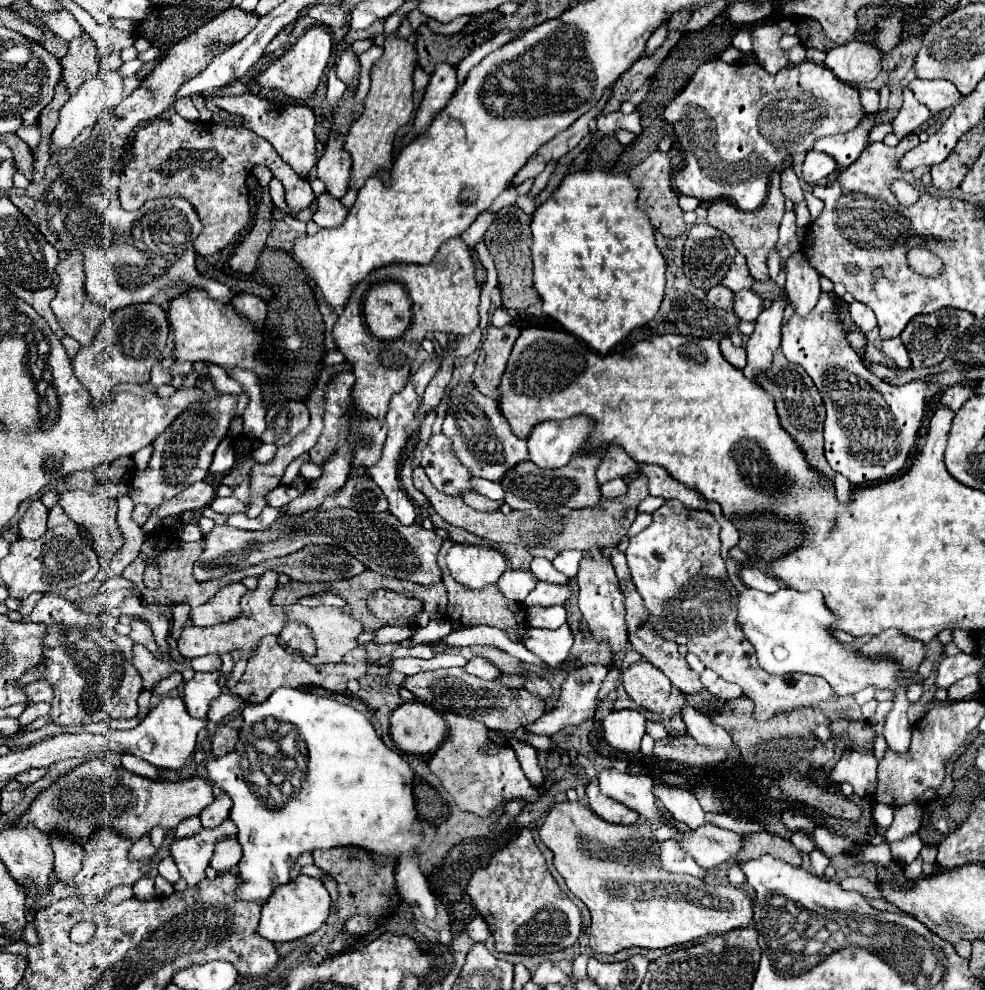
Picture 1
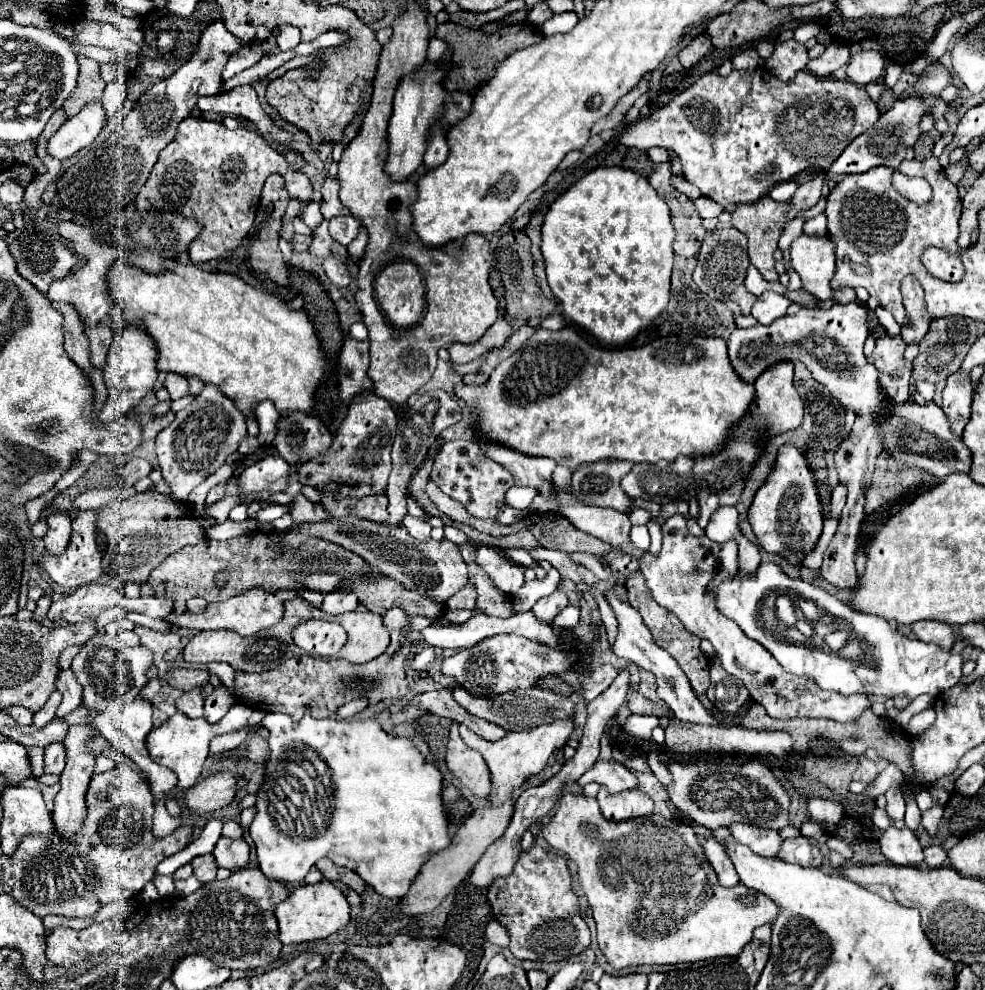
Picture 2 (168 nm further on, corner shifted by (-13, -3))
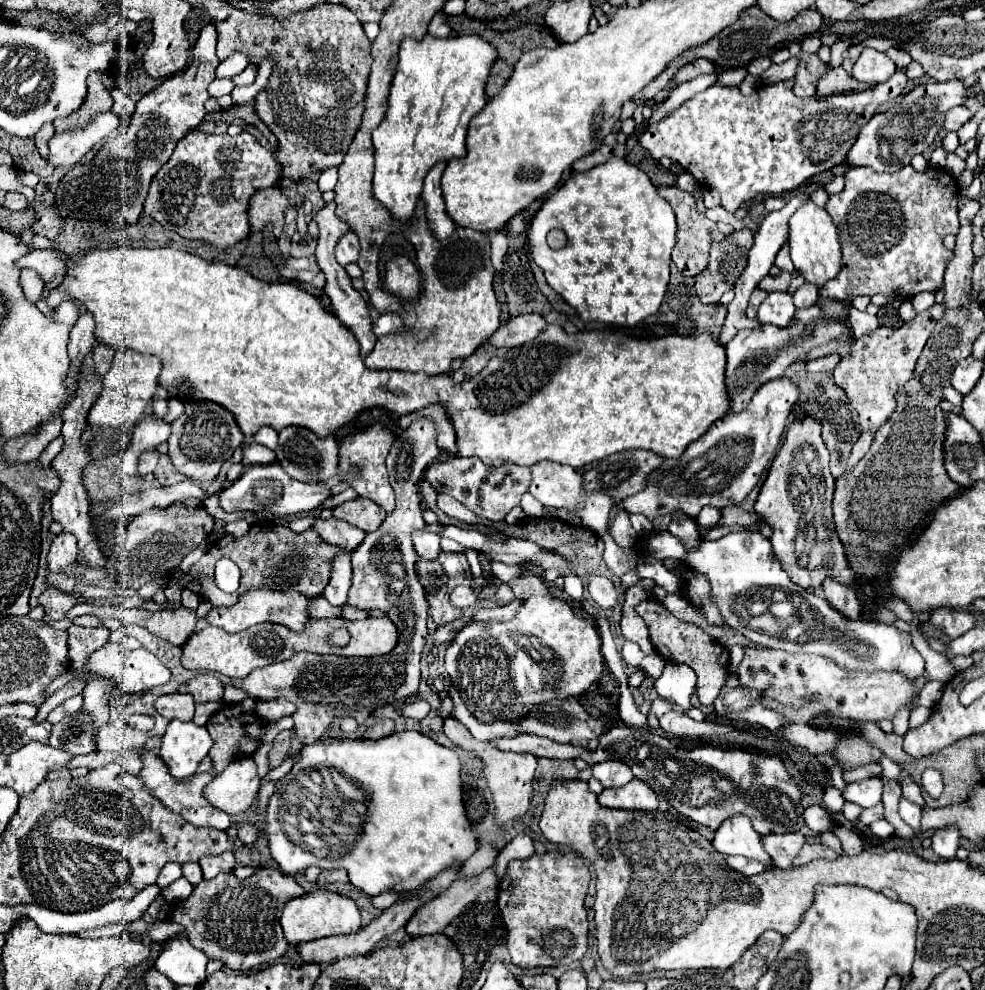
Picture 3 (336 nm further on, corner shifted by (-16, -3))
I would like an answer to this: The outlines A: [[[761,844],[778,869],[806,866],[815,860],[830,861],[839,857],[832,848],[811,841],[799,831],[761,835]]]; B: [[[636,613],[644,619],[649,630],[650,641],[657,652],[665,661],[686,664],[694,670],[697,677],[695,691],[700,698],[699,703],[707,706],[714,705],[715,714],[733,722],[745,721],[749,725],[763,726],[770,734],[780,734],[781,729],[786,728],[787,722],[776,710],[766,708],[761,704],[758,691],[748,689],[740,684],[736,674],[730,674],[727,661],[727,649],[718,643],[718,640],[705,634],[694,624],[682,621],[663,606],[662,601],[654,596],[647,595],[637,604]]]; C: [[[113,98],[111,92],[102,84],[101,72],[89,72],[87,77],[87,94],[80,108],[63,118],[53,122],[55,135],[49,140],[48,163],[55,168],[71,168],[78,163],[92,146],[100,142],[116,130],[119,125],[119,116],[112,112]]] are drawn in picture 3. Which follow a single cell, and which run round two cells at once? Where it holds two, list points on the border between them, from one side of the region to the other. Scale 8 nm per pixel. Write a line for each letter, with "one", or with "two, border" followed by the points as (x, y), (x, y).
A: two, border (808, 838), (793, 857), (793, 866)
B: two, border (729, 673), (721, 688), (713, 703)
C: two, border (111, 111), (99, 111), (82, 126), (55, 133)

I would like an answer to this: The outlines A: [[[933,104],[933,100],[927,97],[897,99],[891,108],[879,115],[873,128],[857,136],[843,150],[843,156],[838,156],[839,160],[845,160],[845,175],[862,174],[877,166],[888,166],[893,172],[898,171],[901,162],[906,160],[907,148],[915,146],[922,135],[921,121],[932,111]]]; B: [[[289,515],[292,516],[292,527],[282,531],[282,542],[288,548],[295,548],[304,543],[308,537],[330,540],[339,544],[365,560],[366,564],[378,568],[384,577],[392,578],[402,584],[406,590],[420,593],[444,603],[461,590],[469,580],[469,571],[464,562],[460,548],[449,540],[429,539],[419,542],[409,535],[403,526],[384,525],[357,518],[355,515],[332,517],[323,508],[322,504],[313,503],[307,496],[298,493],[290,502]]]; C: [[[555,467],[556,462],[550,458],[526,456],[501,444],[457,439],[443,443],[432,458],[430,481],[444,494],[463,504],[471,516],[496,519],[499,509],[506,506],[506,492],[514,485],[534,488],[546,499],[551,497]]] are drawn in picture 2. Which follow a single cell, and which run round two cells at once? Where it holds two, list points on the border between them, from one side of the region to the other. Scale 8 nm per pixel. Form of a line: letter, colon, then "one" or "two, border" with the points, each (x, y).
A: one
B: two, border (332, 518), (325, 521), (293, 524)
C: two, border (479, 442), (484, 453), (508, 471), (514, 484)

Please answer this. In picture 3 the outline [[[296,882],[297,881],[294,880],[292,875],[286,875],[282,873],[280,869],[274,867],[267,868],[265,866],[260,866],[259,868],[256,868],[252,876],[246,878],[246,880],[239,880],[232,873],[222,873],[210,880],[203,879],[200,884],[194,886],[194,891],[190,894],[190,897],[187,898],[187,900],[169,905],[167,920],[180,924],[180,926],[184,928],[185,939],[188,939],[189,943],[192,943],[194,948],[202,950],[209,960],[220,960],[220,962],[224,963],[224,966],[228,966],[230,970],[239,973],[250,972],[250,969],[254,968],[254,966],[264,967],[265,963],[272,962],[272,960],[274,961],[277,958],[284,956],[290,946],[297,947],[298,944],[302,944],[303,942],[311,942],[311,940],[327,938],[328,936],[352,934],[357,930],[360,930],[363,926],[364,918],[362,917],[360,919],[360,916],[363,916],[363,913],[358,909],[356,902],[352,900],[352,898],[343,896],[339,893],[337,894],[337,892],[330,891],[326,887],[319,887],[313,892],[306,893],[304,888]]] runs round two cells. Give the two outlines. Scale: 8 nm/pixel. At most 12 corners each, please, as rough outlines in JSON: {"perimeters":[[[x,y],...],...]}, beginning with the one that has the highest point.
{"perimeters":[[[222,873],[167,920],[235,972],[284,956],[292,875]],[[326,887],[288,900],[281,923],[289,946],[352,934],[356,902]]]}

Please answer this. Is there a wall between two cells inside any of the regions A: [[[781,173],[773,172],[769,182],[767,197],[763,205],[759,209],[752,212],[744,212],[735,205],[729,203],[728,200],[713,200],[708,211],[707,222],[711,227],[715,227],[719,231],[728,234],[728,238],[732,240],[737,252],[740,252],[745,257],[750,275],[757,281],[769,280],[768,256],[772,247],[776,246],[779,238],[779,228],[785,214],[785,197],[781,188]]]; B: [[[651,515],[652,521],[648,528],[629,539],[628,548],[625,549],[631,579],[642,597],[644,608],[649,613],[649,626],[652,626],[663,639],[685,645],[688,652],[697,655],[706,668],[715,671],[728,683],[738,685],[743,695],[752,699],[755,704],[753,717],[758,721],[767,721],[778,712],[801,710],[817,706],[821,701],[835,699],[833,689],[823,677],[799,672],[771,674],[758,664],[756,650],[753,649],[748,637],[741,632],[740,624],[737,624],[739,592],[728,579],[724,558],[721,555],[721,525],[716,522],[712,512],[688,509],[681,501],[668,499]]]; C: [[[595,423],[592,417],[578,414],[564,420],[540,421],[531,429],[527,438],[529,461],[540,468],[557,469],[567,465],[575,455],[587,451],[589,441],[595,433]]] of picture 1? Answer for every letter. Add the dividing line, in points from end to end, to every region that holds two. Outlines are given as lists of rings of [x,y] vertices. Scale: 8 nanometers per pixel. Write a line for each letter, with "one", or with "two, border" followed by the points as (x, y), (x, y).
A: one
B: one
C: one

